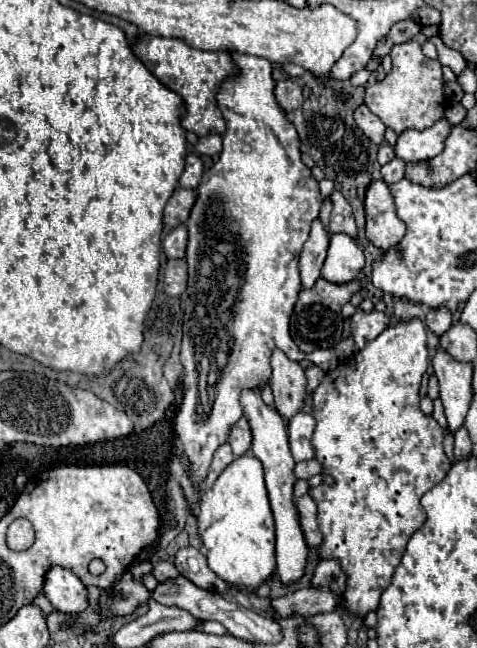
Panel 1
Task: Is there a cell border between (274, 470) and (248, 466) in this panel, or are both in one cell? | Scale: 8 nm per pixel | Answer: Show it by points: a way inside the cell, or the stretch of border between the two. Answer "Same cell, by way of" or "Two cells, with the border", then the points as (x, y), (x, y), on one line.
Two cells, with the border (250, 452), (261, 461), (263, 466), (265, 485), (276, 529), (276, 550)

